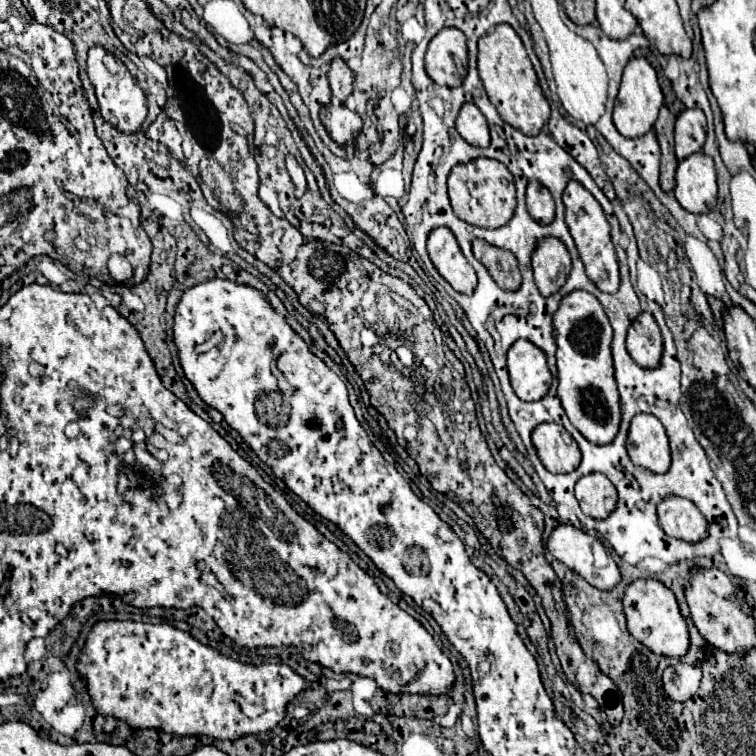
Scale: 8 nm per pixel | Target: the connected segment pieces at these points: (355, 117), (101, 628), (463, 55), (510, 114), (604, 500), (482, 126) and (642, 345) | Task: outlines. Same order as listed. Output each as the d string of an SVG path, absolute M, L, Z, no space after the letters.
M346 105L322 107L320 121L326 127L332 141L340 147L346 147L348 141L354 141L362 129L362 119L358 113L350 111Z
M100 621L100 623L96 623L92 627L92 631L88 635L88 641L86 641L86 647L84 647L82 655L80 655L78 671L86 677L88 693L92 697L92 705L102 715L118 717L118 719L126 721L130 727L152 727L152 729L160 729L160 731L168 731L168 733L176 733L176 735L196 735L198 733L198 735L208 735L208 737L214 737L214 739L230 739L230 741L234 741L238 737L244 737L244 735L250 735L250 733L268 731L274 725L278 725L278 721L284 717L286 705L302 689L308 687L308 683L300 675L296 675L288 665L272 665L272 663L264 663L260 667L244 665L244 663L238 663L234 659L222 657L216 649L198 643L188 633L184 633L184 631L176 629L176 627L170 627L170 625L148 625L148 623L136 623L136 621Z
M456 27L442 29L428 45L426 73L438 85L456 87L462 83L468 69L466 35Z
M498 25L494 33L478 41L478 51L478 75L500 117L524 135L538 135L550 117L550 105L518 33L510 25Z
M592 473L584 475L576 483L576 499L584 511L584 515L594 519L606 519L616 507L616 487L610 483L606 475Z
M464 103L456 117L456 131L476 147L488 147L490 135L488 135L488 123L480 109L474 103Z
M642 311L628 329L626 349L640 367L658 367L662 355L662 335L652 313Z

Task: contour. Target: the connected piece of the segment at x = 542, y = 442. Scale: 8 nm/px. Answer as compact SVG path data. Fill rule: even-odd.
M540 423L532 431L532 443L542 465L550 473L570 473L580 463L578 443L558 423Z

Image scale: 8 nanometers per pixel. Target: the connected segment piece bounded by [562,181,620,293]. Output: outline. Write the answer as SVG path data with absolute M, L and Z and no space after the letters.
M570 181L564 189L562 201L566 205L566 225L570 229L570 235L574 237L576 249L580 253L580 259L584 263L586 275L590 281L604 293L616 293L620 287L620 275L618 275L618 259L614 245L610 241L610 225L604 217L604 211L600 203L592 197L590 191L586 191L578 181Z

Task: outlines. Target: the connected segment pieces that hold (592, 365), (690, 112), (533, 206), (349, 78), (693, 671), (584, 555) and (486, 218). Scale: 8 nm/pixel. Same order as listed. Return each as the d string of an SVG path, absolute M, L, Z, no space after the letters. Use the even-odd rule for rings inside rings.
M572 291L562 297L552 315L556 331L556 365L558 365L558 399L570 423L596 445L610 443L620 425L620 403L614 381L614 367L610 355L612 327L600 301L588 291Z
M686 109L676 119L676 157L678 161L702 149L706 141L706 117L700 109Z
M528 183L526 187L526 205L530 215L540 223L550 223L554 219L554 199L542 183Z
M342 59L332 61L330 71L328 71L328 81L330 81L332 95L344 103L348 99L348 95L352 93L354 73L348 69L348 65Z
M678 663L674 667L666 667L662 675L664 691L672 701L690 699L698 691L700 679L702 679L700 665L694 663Z
M558 525L556 529L552 529L546 547L558 561L562 561L568 569L576 571L578 575L582 575L596 589L606 591L606 589L616 587L620 581L620 573L618 573L618 567L616 567L612 555L606 553L604 549L600 549L592 535L588 535L582 529L576 529L574 525Z
M472 159L468 163L458 163L448 175L448 197L452 201L454 213L476 227L502 227L512 219L516 209L516 189L512 173L496 159Z

